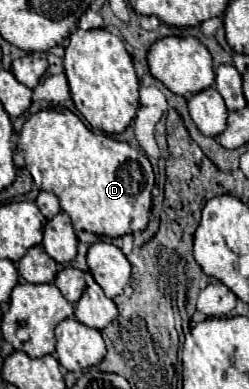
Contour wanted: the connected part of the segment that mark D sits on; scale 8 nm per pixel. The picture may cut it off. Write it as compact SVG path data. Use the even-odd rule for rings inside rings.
M50 108L32 114L24 122L16 150L24 156L34 184L58 196L74 230L120 238L146 228L154 172L150 162L142 158L142 152L128 142L118 142L106 134L88 130L68 108Z

